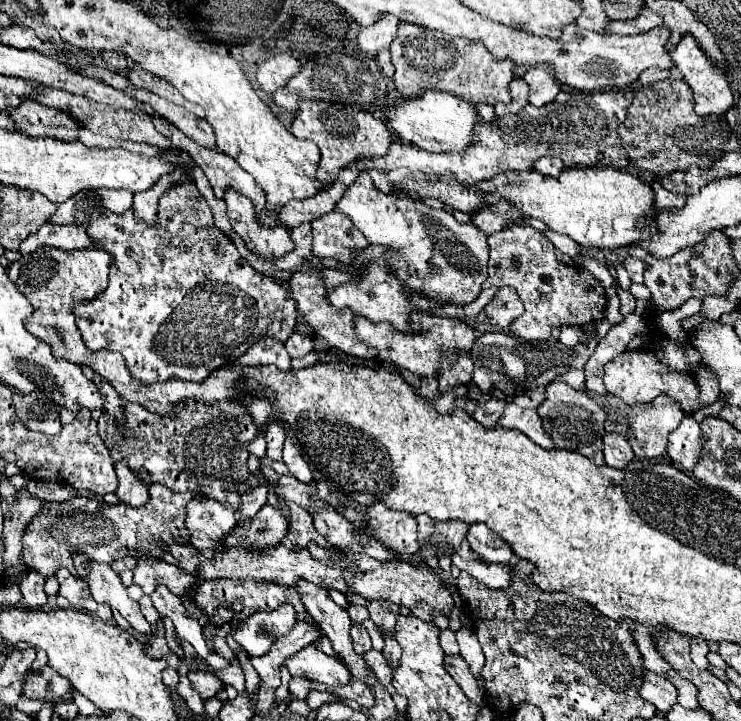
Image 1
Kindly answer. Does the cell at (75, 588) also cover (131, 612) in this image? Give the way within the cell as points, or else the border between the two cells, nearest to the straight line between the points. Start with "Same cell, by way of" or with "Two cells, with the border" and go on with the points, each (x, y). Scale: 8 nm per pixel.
Two cells, with the border (83, 578), (88, 582), (88, 585), (90, 586), (92, 597), (98, 603), (106, 604), (108, 605), (108, 607), (110, 607), (111, 610), (113, 610)

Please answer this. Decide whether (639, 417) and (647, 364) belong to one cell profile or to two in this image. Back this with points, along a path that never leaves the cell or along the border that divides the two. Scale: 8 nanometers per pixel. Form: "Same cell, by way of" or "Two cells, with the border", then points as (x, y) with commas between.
Two cells, with the border (632, 407), (636, 405), (649, 405), (659, 396), (668, 396), (680, 404), (685, 415)

